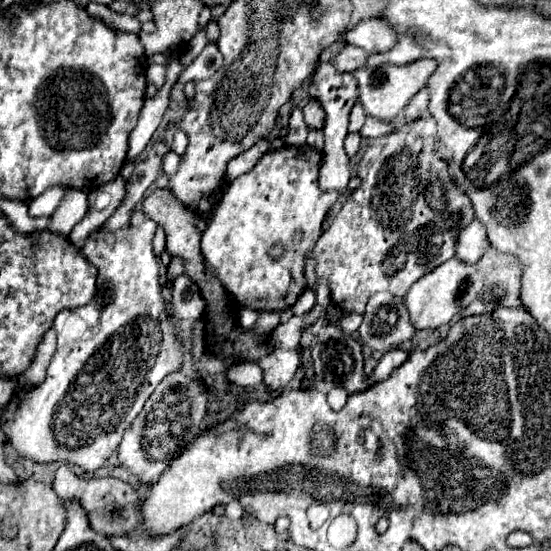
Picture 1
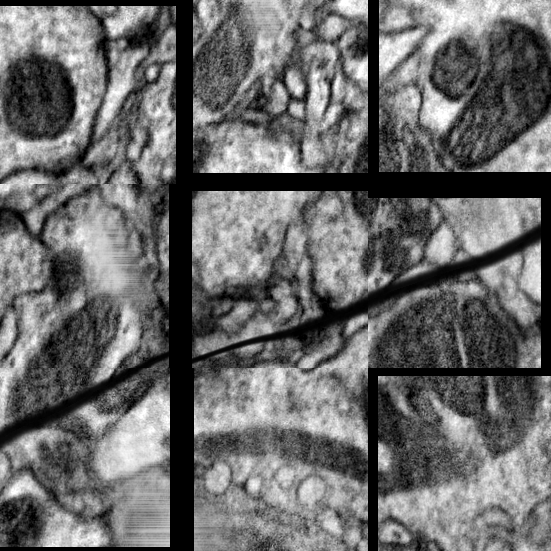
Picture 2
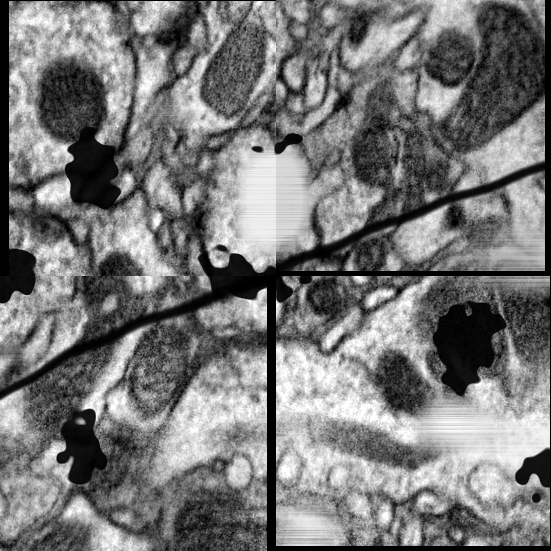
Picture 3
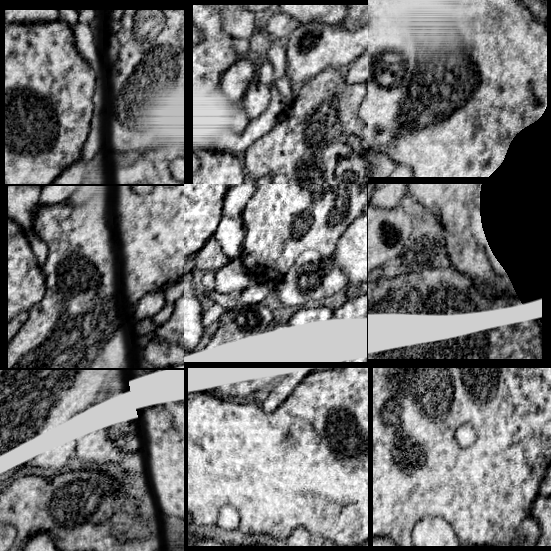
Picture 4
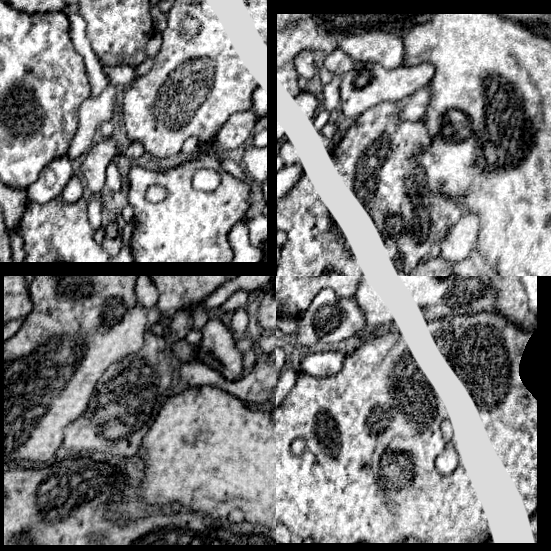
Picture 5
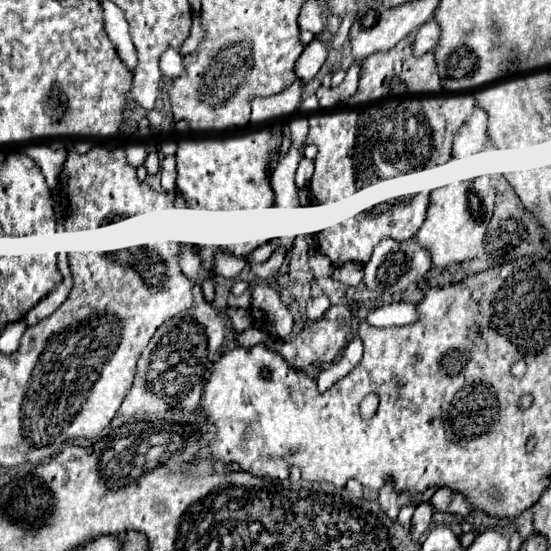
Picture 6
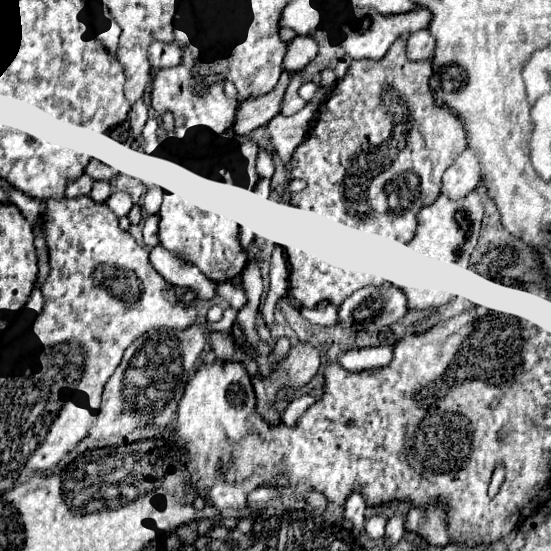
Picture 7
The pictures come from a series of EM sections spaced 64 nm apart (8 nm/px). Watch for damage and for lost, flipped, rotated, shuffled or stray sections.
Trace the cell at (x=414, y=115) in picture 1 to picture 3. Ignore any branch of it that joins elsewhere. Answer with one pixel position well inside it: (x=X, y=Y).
(x=410, y=55)

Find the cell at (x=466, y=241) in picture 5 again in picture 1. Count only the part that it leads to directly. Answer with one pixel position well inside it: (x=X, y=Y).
(x=472, y=244)

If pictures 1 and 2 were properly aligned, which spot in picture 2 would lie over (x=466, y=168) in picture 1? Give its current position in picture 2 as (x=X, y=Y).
(x=451, y=142)

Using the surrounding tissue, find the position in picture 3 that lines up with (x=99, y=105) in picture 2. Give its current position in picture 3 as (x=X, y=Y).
(x=131, y=102)

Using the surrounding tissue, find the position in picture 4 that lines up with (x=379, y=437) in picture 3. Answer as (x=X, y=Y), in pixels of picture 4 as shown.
(x=324, y=487)

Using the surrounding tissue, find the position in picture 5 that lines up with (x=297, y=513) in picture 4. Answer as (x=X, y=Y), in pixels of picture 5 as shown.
(x=283, y=517)

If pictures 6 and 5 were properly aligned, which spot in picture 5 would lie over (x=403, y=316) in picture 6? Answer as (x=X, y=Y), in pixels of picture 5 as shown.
(x=336, y=365)

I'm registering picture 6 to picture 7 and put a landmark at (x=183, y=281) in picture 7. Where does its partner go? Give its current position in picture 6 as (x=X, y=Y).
(x=205, y=258)

